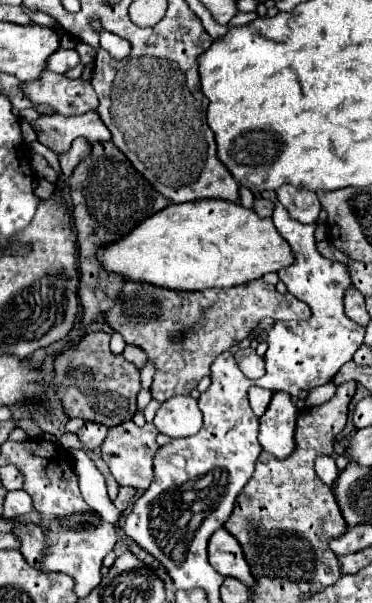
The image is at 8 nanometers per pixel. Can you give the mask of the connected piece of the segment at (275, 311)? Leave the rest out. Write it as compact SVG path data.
M262 280L200 292L174 292L126 282L116 306L106 312L108 324L116 332L122 332L128 344L140 346L156 364L150 392L158 402L178 394L190 394L200 378L208 376L214 358L232 346L238 346L266 316L274 320L306 320L310 318L310 308L290 292L280 294L272 284Z

